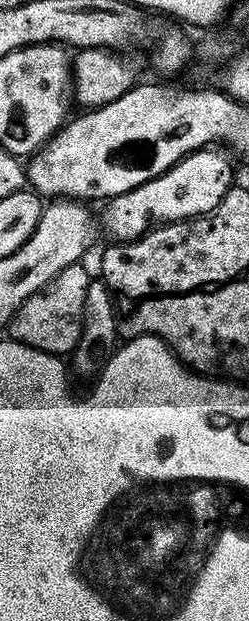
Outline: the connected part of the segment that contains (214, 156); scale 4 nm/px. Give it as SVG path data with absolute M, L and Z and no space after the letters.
M216 147L198 149L194 153L182 158L168 171L162 173L152 180L145 181L140 187L133 188L132 191L124 192L122 195L109 198L103 205L104 211L100 213L100 225L111 236L115 242L134 241L143 234L149 232L152 219L156 223L169 223L171 221L184 221L188 218L200 217L206 213L211 213L219 205L220 199L233 186L232 165L226 154L218 151Z

